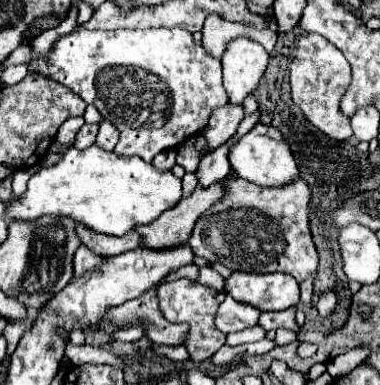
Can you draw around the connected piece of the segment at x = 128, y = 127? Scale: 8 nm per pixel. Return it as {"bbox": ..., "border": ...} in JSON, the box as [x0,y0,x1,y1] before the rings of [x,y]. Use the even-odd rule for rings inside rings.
{"bbox":[28,28,228,162],"border":[[[150,28],[150,30],[72,30],[60,36],[48,56],[30,54],[28,68],[50,80],[56,80],[76,92],[84,102],[94,104],[104,120],[110,120],[120,130],[120,140],[114,148],[122,156],[140,156],[146,162],[168,148],[176,148],[194,134],[200,134],[214,108],[228,104],[222,86],[222,64],[202,46],[196,46],[192,34],[184,28]]]}

